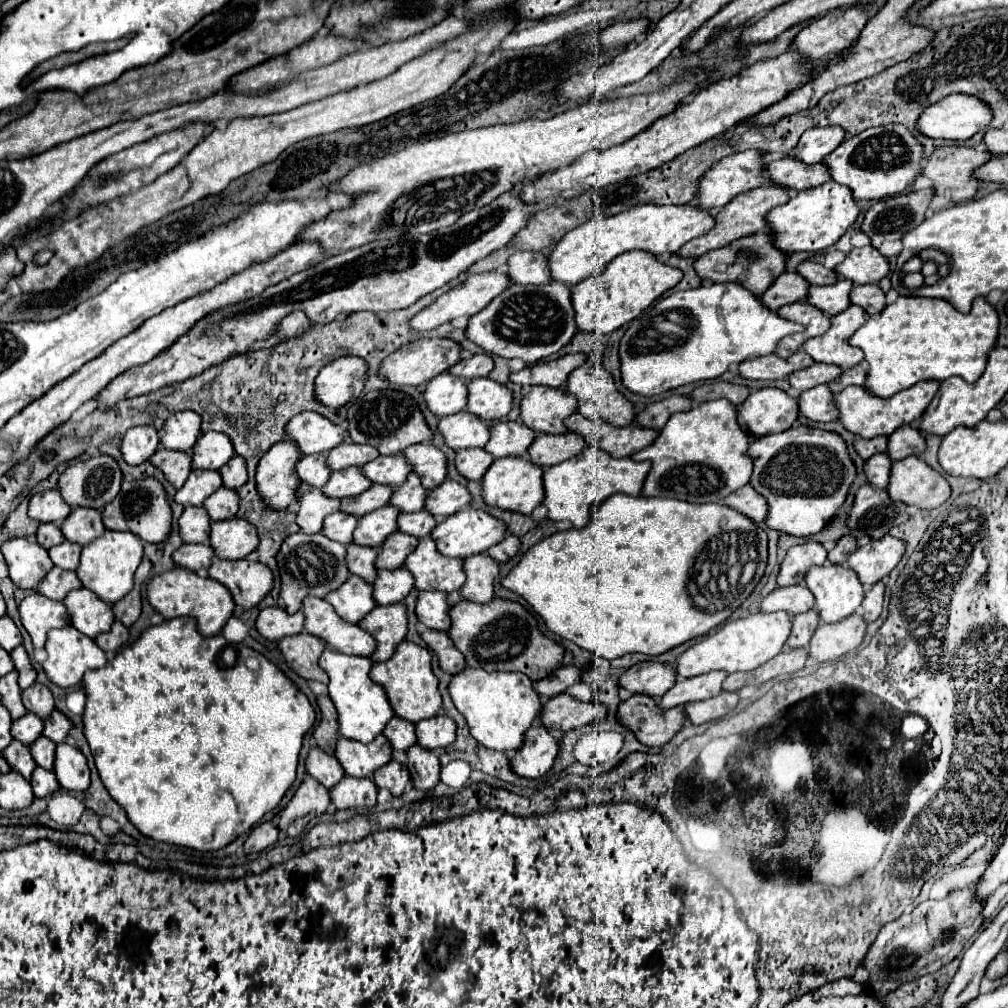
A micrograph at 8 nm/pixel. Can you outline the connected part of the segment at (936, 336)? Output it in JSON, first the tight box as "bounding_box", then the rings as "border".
{"bounding_box":[850,296,998,398],"border":[[[900,296],[894,304],[886,306],[878,316],[866,320],[852,336],[850,344],[858,346],[864,352],[864,360],[868,364],[866,372],[866,390],[878,398],[890,398],[900,390],[906,390],[922,380],[946,380],[950,376],[960,376],[966,382],[976,382],[986,366],[986,354],[994,348],[998,336],[998,314],[996,310],[984,300],[976,298],[972,302],[972,310],[968,314],[958,312],[946,300],[934,298],[920,298],[920,296]]]}

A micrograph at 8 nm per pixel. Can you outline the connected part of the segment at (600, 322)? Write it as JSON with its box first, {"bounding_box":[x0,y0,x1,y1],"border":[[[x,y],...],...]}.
{"bounding_box":[570,250,682,334],"border":[[[642,250],[624,252],[622,256],[614,258],[602,274],[590,276],[590,278],[578,282],[570,290],[576,326],[580,332],[610,334],[616,328],[638,318],[642,310],[646,310],[664,292],[674,288],[680,280],[682,280],[682,272],[678,268],[670,268],[662,262],[656,262],[654,256],[650,256]]]}

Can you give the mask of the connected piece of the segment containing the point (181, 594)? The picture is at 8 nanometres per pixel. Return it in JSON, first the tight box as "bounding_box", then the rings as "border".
{"bounding_box":[146,568,234,636],"border":[[[174,568],[170,572],[154,576],[148,582],[146,598],[148,598],[150,606],[164,618],[192,616],[196,620],[196,628],[202,636],[216,636],[234,612],[234,600],[222,584],[212,582],[208,578],[200,578],[198,574],[186,572],[184,568]]]}

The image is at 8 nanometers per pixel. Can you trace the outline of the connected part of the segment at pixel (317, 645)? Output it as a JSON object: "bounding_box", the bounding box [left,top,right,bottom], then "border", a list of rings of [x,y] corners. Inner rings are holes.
{"bounding_box":[278,632,328,684],"border":[[[304,632],[292,638],[282,638],[278,648],[286,660],[286,664],[304,680],[316,680],[328,684],[326,672],[318,668],[318,656],[324,652],[324,644],[314,640],[314,636],[306,636]]]}

